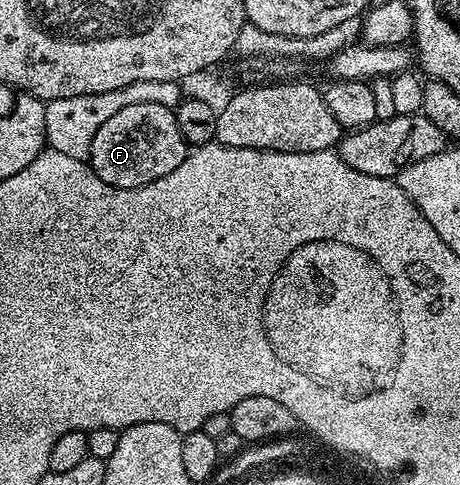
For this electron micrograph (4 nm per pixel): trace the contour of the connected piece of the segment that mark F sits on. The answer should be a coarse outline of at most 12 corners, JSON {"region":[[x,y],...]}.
{"region":[[144,102],[99,126],[88,164],[142,188],[187,155],[177,114]]}

